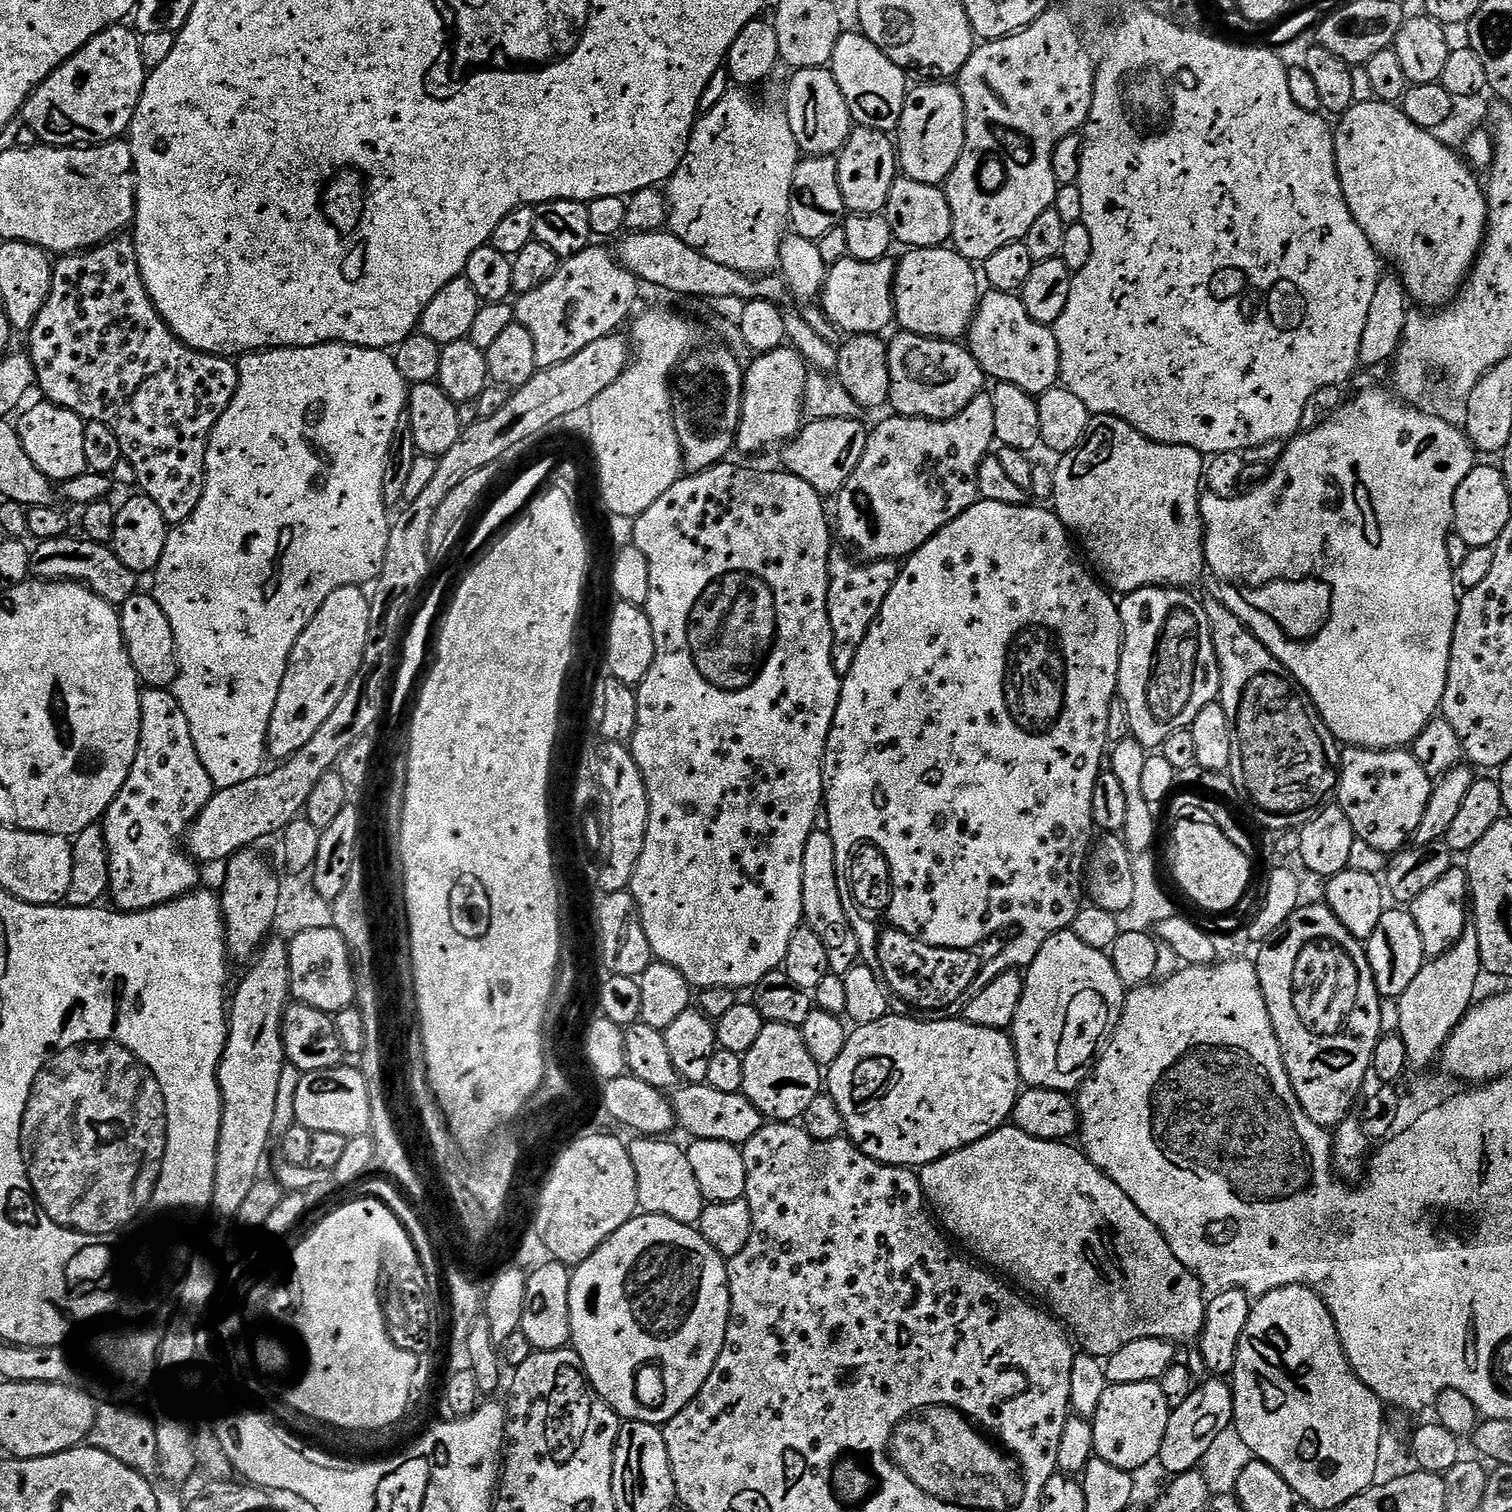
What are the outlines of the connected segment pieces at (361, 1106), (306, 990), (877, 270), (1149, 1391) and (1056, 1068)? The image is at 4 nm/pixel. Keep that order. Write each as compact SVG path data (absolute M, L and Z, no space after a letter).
M341 1066L303 1073L292 1096L295 1123L311 1132L342 1134L349 1138L371 1133L371 1100L366 1078L359 1067Z
M334 927L302 930L291 937L288 944L290 978L288 987L293 1001L314 1006L318 1010L335 1014L356 1003L352 956L346 939Z
M892 258L862 262L840 260L831 265L824 283L824 291L818 297L819 307L836 330L854 336L874 336L883 328L893 327L896 307L892 297L892 280L896 276L897 261Z
M1157 1381L1109 1384L1106 1394L1102 1394L1102 1402L1098 1402L1098 1410L1090 1418L1095 1459L1110 1462L1118 1470L1139 1473L1139 1468L1159 1457L1169 1411L1166 1394L1162 1394L1162 1386Z
M1070 930L1046 938L1038 958L1023 973L1022 1002L1010 1029L1012 1045L1016 1047L1021 1081L1029 1088L1049 1088L1055 1092L1075 1093L1092 1075L1092 1069L1102 1051L1106 1037L1115 1028L1124 1009L1126 989L1112 965L1108 952L1086 946Z

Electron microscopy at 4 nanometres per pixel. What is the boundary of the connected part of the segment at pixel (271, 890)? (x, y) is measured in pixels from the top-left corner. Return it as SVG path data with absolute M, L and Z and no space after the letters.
M255 847L244 848L235 852L226 862L224 872L224 889L219 889L220 908L224 911L224 937L228 939L228 954L233 961L251 961L259 953L262 945L273 931L277 913L279 884L281 877L268 865L268 860Z

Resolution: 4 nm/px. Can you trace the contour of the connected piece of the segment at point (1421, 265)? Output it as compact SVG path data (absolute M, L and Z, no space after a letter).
M1378 99L1361 104L1355 103L1350 111L1339 117L1337 124L1340 125L1335 125L1334 128L1336 169L1342 186L1342 194L1346 198L1346 206L1350 206L1350 214L1354 214L1354 222L1358 222L1358 226L1362 226L1362 234L1366 234L1376 255L1387 263L1388 260L1392 263L1391 271L1400 277L1404 284L1404 290L1408 293L1409 301L1416 303L1417 300L1420 303L1417 305L1420 306L1447 306L1451 304L1456 295L1460 293L1460 289L1463 288L1464 281L1472 273L1472 268L1476 265L1476 256L1480 253L1480 248L1484 244L1484 236L1488 233L1488 197L1485 185L1476 181L1477 173L1473 171L1467 159L1457 149L1456 153L1454 149L1447 148L1436 137L1439 135L1435 131L1422 126L1414 126L1414 122L1410 122L1410 118L1406 118L1403 107L1387 104Z

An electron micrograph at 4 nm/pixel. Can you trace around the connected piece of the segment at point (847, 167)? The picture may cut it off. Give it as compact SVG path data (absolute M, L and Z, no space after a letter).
M853 127L850 138L836 156L836 165L838 166L838 190L842 190L845 209L858 216L874 216L883 213L890 198L890 190L898 179L898 148L893 137L886 132Z

